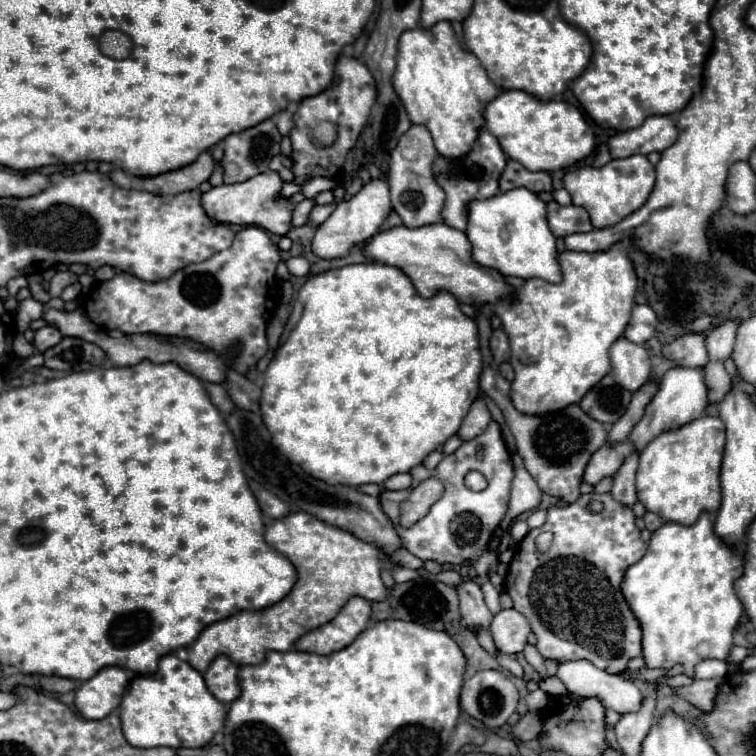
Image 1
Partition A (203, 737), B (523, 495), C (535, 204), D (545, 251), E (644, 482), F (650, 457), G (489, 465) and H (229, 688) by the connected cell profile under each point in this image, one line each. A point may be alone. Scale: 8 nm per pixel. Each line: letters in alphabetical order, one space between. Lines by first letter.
A
B
C D
E F
G
H

